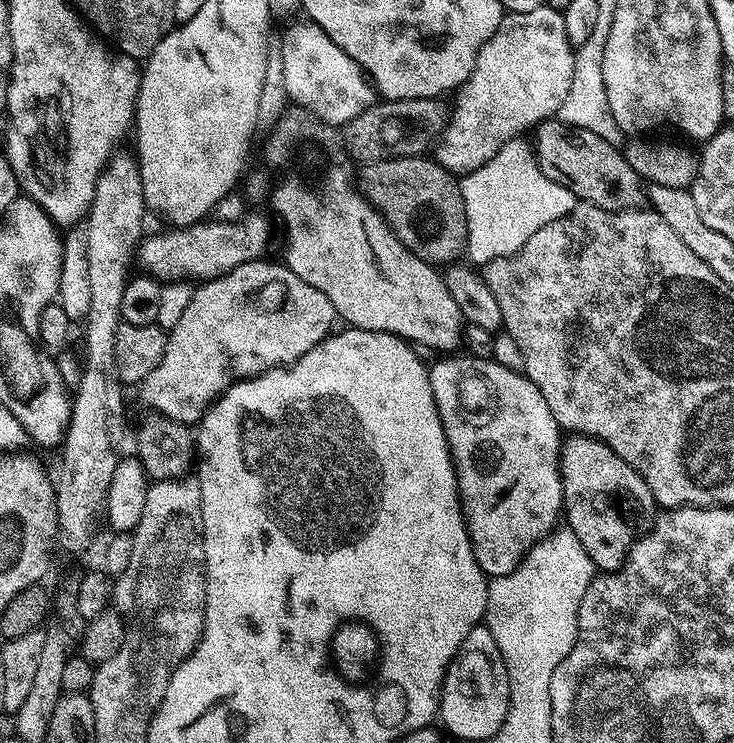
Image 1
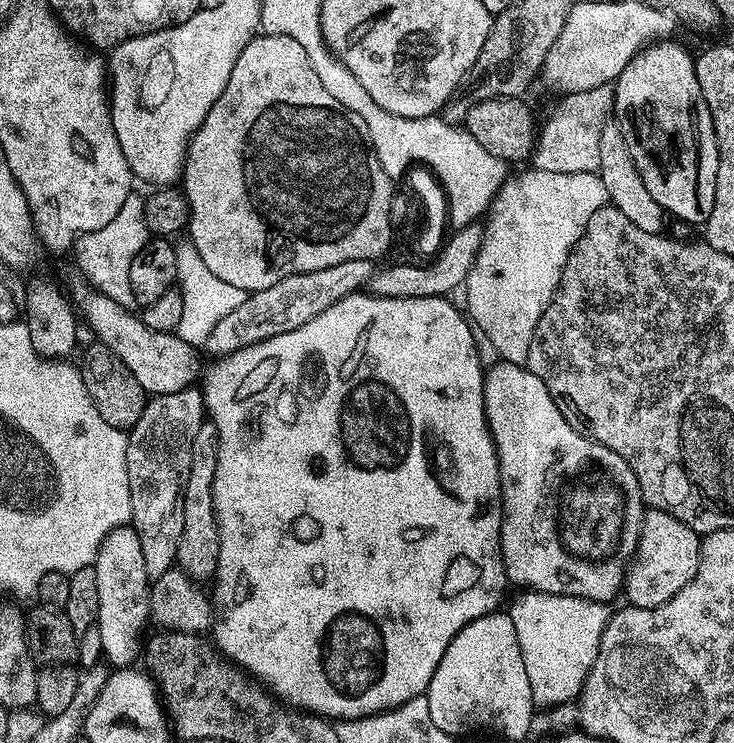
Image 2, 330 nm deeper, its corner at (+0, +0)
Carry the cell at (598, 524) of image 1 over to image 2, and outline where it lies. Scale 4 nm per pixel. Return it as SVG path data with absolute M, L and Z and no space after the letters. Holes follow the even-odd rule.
M649 507L641 520L640 537L636 542L636 552L624 574L623 595L628 595L627 603L633 608L657 608L674 596L694 576L700 561L701 533L695 532L686 522L674 518L674 514L660 508Z

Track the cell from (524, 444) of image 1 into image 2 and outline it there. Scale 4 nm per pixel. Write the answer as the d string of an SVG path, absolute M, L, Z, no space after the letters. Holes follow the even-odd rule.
M496 362L493 368L489 367L484 374L484 417L488 420L488 429L492 435L492 442L496 447L496 458L498 460L498 470L500 471L500 493L502 494L502 502L504 503L504 517L502 518L502 530L500 531L500 553L504 559L504 572L508 575L509 581L513 585L517 584L517 589L531 590L534 592L549 592L550 594L558 594L559 596L577 596L578 598L586 598L587 600L602 600L605 602L611 601L611 596L615 592L619 593L624 586L625 571L636 552L636 542L640 537L641 520L646 511L644 503L644 496L640 492L638 486L638 478L634 478L634 470L630 470L630 466L625 462L621 456L614 454L614 450L607 448L605 444L600 444L597 440L592 440L585 436L583 432L574 430L570 426L570 422L566 422L566 418L562 418L562 410L558 410L558 406L554 406L554 398L550 398L550 394L546 390L546 386L542 382L542 378L538 378L522 364L506 364L503 362Z

